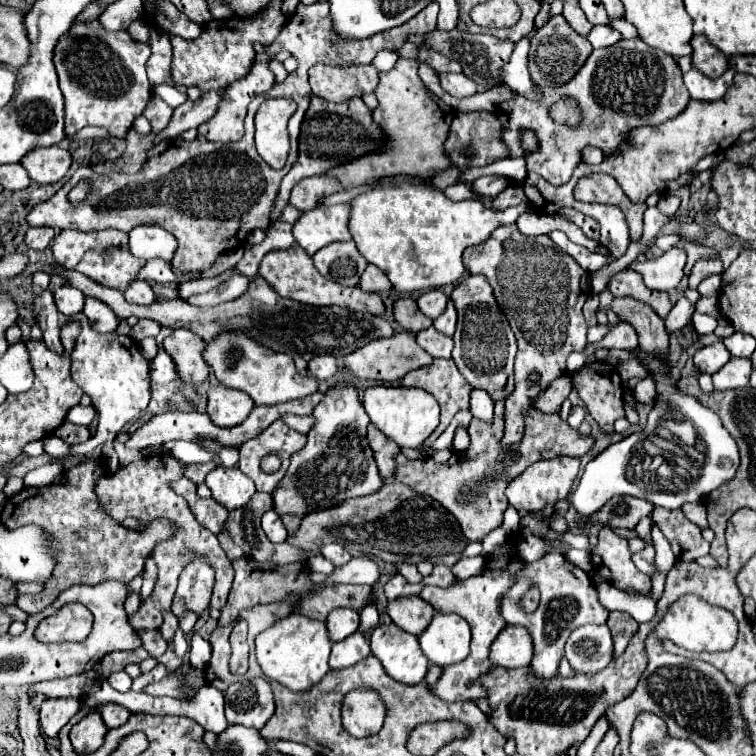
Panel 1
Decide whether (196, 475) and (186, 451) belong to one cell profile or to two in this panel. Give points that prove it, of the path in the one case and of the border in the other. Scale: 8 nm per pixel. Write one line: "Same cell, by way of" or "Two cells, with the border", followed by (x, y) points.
Two cells, with the border (185, 465), (206, 463), (213, 460)

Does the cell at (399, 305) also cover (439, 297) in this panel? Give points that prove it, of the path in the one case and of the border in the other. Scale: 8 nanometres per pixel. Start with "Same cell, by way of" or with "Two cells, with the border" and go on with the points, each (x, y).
Two cells, with the border (415, 298), (416, 304), (418, 305), (420, 312), (422, 312), (424, 316), (431, 318), (433, 321)

